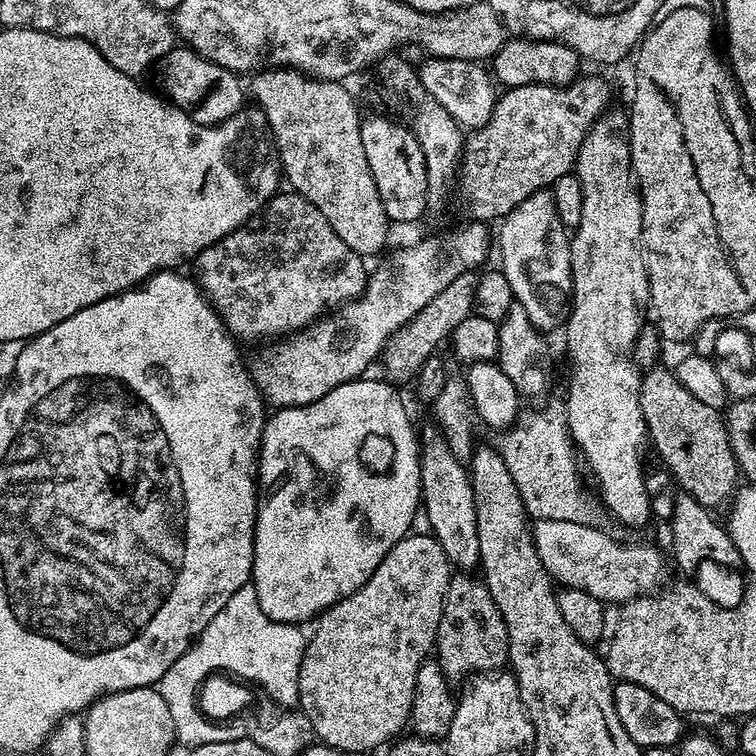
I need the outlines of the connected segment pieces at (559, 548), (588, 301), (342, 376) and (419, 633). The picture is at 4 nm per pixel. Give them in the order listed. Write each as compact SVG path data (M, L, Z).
M537 520L531 525L531 529L532 541L536 547L538 558L557 585L582 590L608 606L611 604L623 606L629 600L659 593L665 587L664 579L668 576L668 568L664 565L663 554L652 544L623 544L622 541L607 536L600 526L579 524L578 522Z
M609 110L609 111L606 111L606 112L603 112L603 114L601 114L601 116L599 116L599 118L598 118L598 119L596 119L596 121L595 121L595 122L594 122L594 126L593 126L593 127L592 127L592 128L591 128L591 129L590 129L590 130L589 130L589 131L588 131L588 133L587 133L587 134L586 134L586 138L585 138L585 139L584 139L584 141L583 141L583 142L582 142L582 146L581 146L581 147L580 147L580 149L579 149L579 150L578 150L578 158L577 158L577 159L576 159L576 167L575 167L575 169L574 169L574 174L575 174L575 176L576 176L576 177L577 177L577 178L578 178L578 182L579 182L579 183L580 183L580 185L581 185L581 186L582 186L582 218L581 218L581 219L580 219L580 221L579 221L579 222L577 222L577 223L576 223L576 224L575 224L575 226L574 226L574 231L573 231L573 232L572 232L572 233L571 233L571 236L570 236L570 243L571 243L571 245L572 245L572 290L571 290L571 293L570 293L570 307L569 307L569 308L568 308L568 309L567 309L567 312L566 312L566 317L567 317L567 316L568 316L568 329L566 329L566 330L565 330L565 332L564 332L564 340L565 340L565 342L566 342L566 343L568 343L568 360L569 360L569 362L570 362L570 363L572 363L572 377L570 377L570 378L569 378L569 380L568 380L568 400L567 400L567 399L566 399L566 411L567 411L567 414L568 414L568 433L569 433L569 434L570 434L570 435L571 435L571 436L572 436L572 442L573 442L573 444L575 444L575 445L576 445L576 447L577 447L577 449L578 449L578 452L579 452L579 455L580 455L580 456L581 456L581 457L582 457L582 460L583 460L583 463L584 463L584 464L585 464L585 465L586 465L586 468L587 468L587 464L586 464L586 463L588 463L588 468L589 468L589 470L590 470L590 471L592 471L592 476L593 476L593 478L594 478L594 479L596 479L596 488L597 488L597 489L596 489L596 488L595 488L595 491L596 491L596 492L597 492L597 493L598 493L598 500L599 500L599 503L600 503L600 504L601 504L601 505L603 505L603 507L604 507L604 504L605 504L605 506L606 506L606 507L608 507L608 508L609 508L609 510L610 510L610 511L612 511L612 516L613 516L613 518L614 518L614 519L616 519L616 520L621 520L621 522L622 522L622 523L624 523L624 524L644 524L644 523L646 523L646 522L647 522L647 520L650 520L650 513L649 513L649 510L648 510L648 495L647 495L647 494L646 494L646 486L645 486L645 485L644 485L644 478L645 478L645 475L646 475L646 467L645 467L645 468L644 468L644 444L645 444L645 448L646 448L646 445L647 445L647 444L648 444L648 443L649 443L649 439L648 439L648 427L647 427L647 426L646 426L646 422L645 422L645 421L644 421L644 419L643 419L643 418L642 418L642 410L641 410L641 409L640 409L640 378L641 378L641 375L642 375L642 372L641 372L641 369L639 369L639 368L637 368L637 367L636 367L636 364L635 364L635 362L634 362L634 361L633 361L633 360L632 360L632 347L633 347L633 346L634 346L634 345L635 345L635 340L636 340L636 339L637 339L637 338L638 338L638 336L639 336L639 332L640 332L640 329L641 329L641 328L643 328L643 327L644 327L644 326L645 326L645 324L646 324L646 319L644 319L644 311L645 311L645 312L646 312L646 313L647 313L647 312L648 312L648 311L649 311L649 308L650 308L650 297L649 297L649 294L648 294L648 271L647 271L647 270L646 270L646 266L645 266L645 265L644 265L644 253L643 253L643 252L641 252L641 250L640 250L640 231L641 231L641 230L642 230L642 202L641 202L641 201L640 201L640 190L639 190L639 188L637 188L637 187L636 187L636 178L635 178L635 176L633 176L633 175L632 175L632 151L631 151L631 150L630 150L630 142L629 142L629 141L628 141L628 117L627 117L627 115L625 115L625 113L624 113L624 112L623 112L623 111L620 111L620 112L615 112L615 110Z
M480 222L467 223L454 229L449 236L444 236L441 240L420 240L417 244L402 249L392 260L392 272L388 268L373 271L369 275L364 292L355 300L341 304L331 314L309 324L307 328L269 343L269 348L264 352L264 360L256 360L253 364L251 361L250 364L252 380L260 387L260 394L265 401L273 409L306 406L310 402L318 402L322 394L330 394L334 386L363 377L367 373L364 371L371 366L372 359L381 355L388 339L402 325L414 319L418 310L422 310L422 306L426 306L435 296L442 294L442 290L446 290L450 282L471 273L471 268L478 267L487 258L488 232L484 229L487 227Z
M409 534L389 550L386 558L382 558L382 562L374 570L374 574L370 574L370 578L357 592L342 598L334 606L330 606L320 613L314 624L316 629L310 632L310 639L307 641L304 657L302 658L299 702L299 707L312 717L312 731L319 743L329 744L331 748L337 748L338 750L346 750L350 754L368 752L371 748L382 747L381 749L383 749L385 745L395 741L409 727L412 715L412 699L414 698L414 682L418 678L418 670L423 666L425 660L429 659L430 653L433 651L436 642L436 631L440 625L442 610L444 609L448 579L452 575L454 575L453 569L450 567L446 554L439 542L436 541L435 536L431 534L425 534L425 536Z

